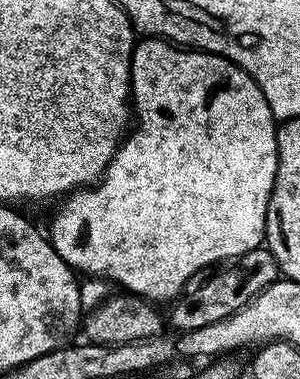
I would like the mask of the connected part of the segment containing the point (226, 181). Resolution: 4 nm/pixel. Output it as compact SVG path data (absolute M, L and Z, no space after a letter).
M144 37L137 40L136 47L132 50L132 100L130 105L134 110L134 128L121 141L103 177L96 184L75 190L59 202L60 210L52 217L50 240L54 251L58 251L58 255L62 255L62 259L77 274L87 275L92 279L103 279L113 286L121 285L124 288L121 290L149 303L157 303L156 301L171 303L189 288L188 280L195 273L203 274L205 272L203 269L207 265L212 265L215 261L228 263L233 259L243 257L251 249L261 248L264 241L268 200L276 178L278 122L270 111L270 103L266 103L266 95L262 95L258 83L254 83L254 79L246 71L242 71L242 67L238 67L233 61L227 61L225 57L174 45L171 41L165 41L159 37Z

